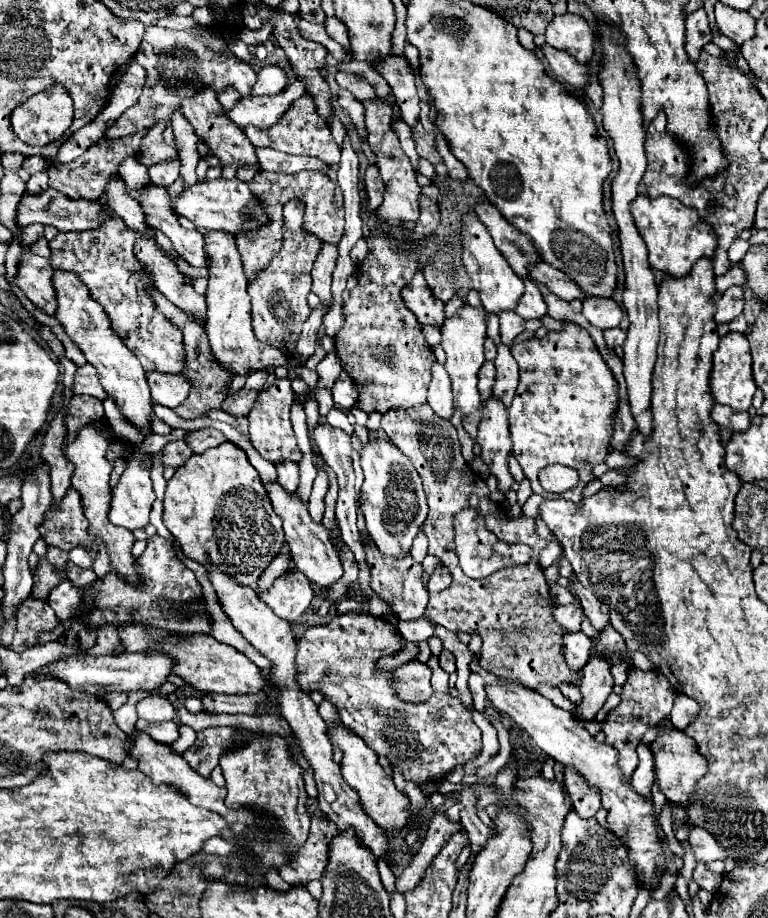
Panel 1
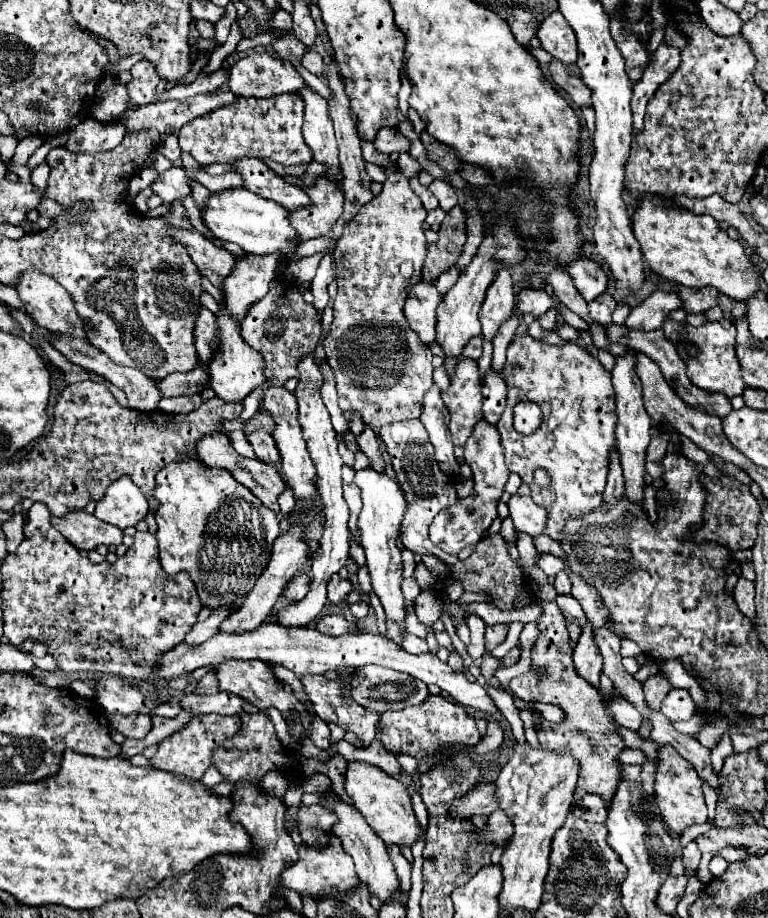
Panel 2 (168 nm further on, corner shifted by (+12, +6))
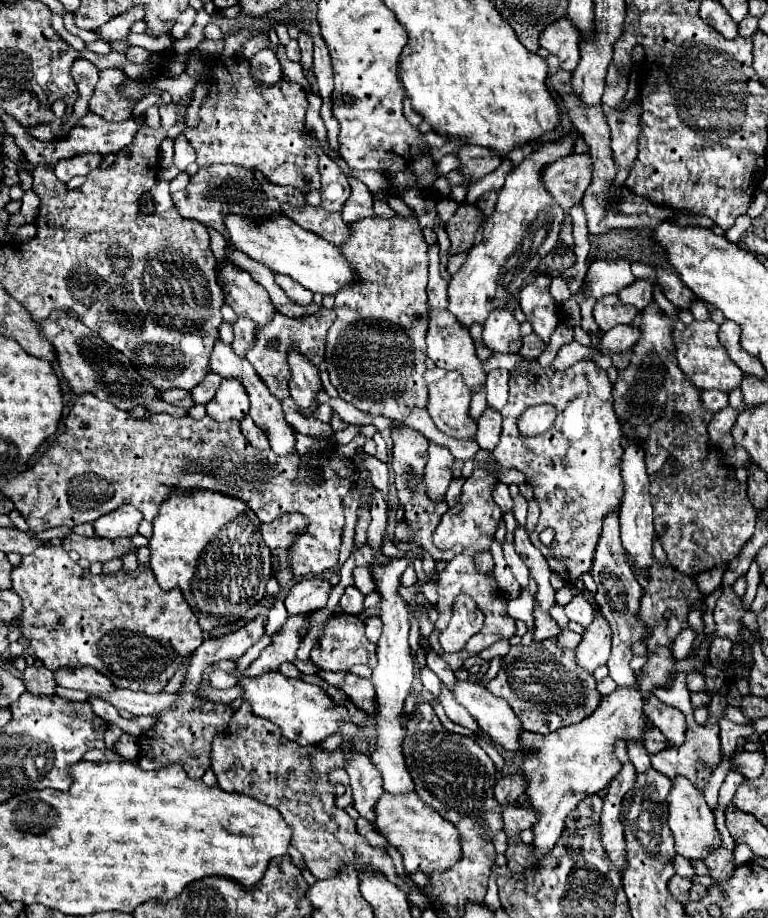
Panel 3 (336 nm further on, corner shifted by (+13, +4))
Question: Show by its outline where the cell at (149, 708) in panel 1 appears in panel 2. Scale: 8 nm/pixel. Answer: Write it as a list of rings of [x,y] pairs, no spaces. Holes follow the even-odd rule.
[[[112,676],[100,678],[96,700],[108,714],[140,714],[146,706],[144,694],[134,684],[124,684]]]

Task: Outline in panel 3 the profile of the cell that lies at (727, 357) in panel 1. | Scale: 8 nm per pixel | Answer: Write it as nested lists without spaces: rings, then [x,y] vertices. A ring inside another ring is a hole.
[[[681,320],[675,324],[673,328],[673,336],[675,336],[675,348],[677,348],[677,360],[679,360],[679,368],[685,372],[685,376],[689,380],[693,380],[695,386],[703,388],[703,390],[721,390],[721,392],[731,392],[733,388],[737,388],[741,384],[743,372],[741,368],[727,356],[725,348],[721,346],[719,338],[717,338],[717,328],[719,324],[715,324],[713,320],[693,320],[693,324],[685,326]]]

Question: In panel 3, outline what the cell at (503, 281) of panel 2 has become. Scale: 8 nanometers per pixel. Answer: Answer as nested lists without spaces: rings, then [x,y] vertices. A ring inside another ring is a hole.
[[[503,308],[497,312],[491,312],[491,316],[485,320],[483,330],[483,342],[487,348],[499,354],[517,354],[521,348],[521,334],[519,334],[519,322],[513,318],[513,314]]]

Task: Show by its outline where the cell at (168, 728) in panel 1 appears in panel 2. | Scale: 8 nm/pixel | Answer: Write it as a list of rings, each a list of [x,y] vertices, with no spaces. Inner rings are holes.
[[[148,714],[110,716],[110,724],[118,732],[122,732],[126,738],[136,738],[136,740],[142,740],[150,732],[150,728],[152,728],[152,722],[150,722]]]

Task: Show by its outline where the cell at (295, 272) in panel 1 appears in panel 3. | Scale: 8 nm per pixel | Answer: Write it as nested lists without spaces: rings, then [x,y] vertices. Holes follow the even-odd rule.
[[[323,308],[323,312],[317,312],[313,316],[305,316],[301,320],[287,318],[277,312],[275,320],[271,320],[271,324],[267,324],[267,328],[263,332],[257,332],[257,340],[251,348],[251,352],[247,352],[247,360],[251,362],[251,366],[255,368],[259,378],[265,382],[265,386],[277,400],[283,400],[289,396],[287,344],[295,344],[295,348],[299,348],[299,352],[303,352],[303,356],[307,356],[307,360],[311,360],[311,362],[315,362],[315,366],[319,366],[325,360],[325,334],[333,322],[335,322],[335,312],[327,310],[327,308]]]

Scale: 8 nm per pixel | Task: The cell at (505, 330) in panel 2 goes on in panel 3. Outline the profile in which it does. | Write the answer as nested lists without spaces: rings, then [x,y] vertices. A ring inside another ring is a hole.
[[[491,370],[485,382],[487,406],[493,410],[501,410],[507,404],[509,396],[509,372],[507,370]]]

